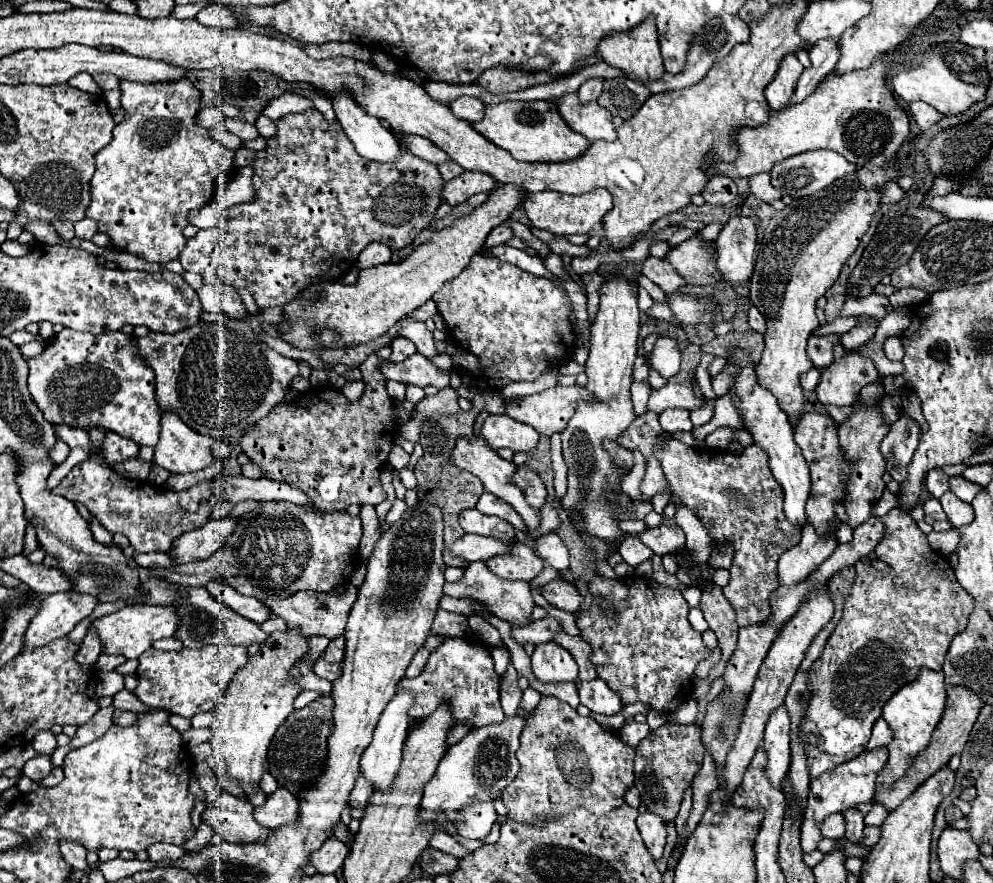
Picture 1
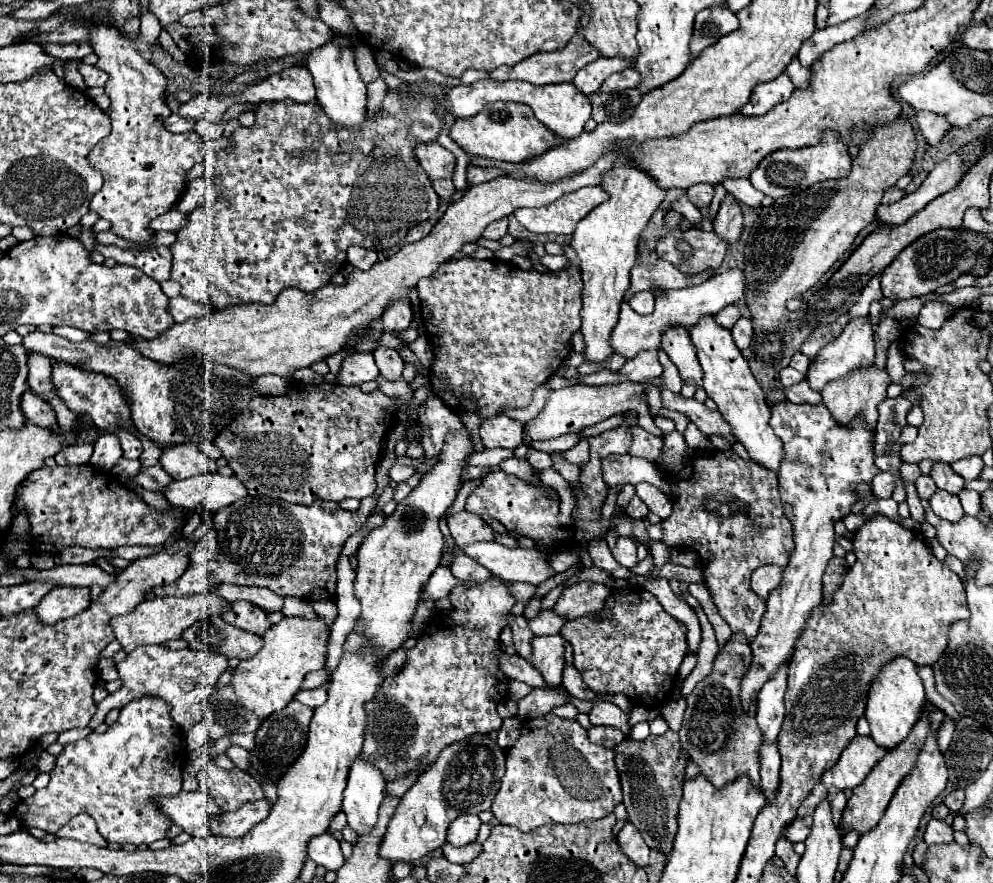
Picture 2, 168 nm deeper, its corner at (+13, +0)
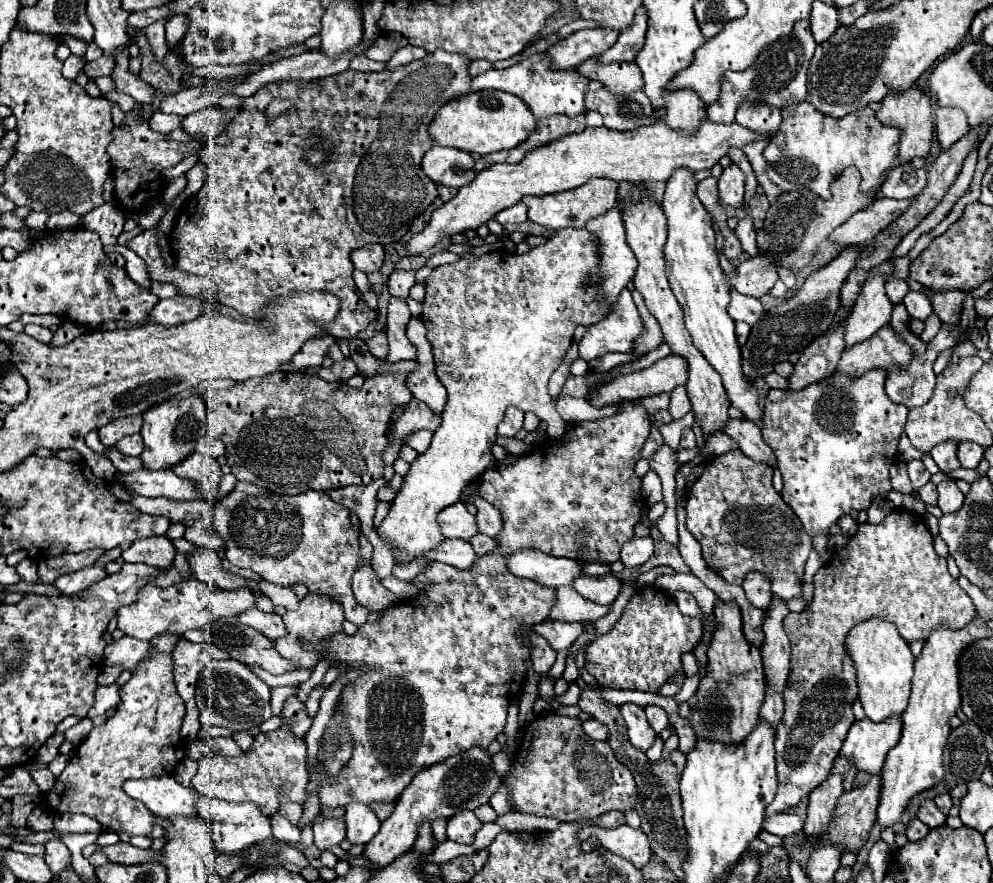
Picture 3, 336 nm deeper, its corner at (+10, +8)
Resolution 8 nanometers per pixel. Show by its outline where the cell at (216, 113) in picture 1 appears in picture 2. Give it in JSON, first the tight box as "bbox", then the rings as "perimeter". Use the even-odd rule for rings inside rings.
{"bbox":[164,114,196,134],"perimeter":[[[170,114],[170,116],[164,120],[164,128],[166,128],[168,132],[176,132],[176,134],[180,134],[180,132],[190,132],[190,130],[194,128],[194,124],[196,124],[196,120],[182,118],[182,116],[178,116],[178,114]]]}

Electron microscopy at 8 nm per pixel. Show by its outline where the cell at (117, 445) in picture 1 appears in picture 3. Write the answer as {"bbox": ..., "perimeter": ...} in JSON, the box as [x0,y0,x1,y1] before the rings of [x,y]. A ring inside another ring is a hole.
{"bbox":[99,416,141,446],"perimeter":[[[127,416],[109,422],[107,426],[99,428],[99,440],[105,446],[115,446],[121,438],[129,434],[137,434],[141,430],[141,416]]]}

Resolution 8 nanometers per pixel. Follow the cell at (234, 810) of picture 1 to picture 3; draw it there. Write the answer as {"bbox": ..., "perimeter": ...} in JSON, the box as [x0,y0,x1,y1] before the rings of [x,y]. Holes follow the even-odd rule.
{"bbox":[123,776,201,818],"perimeter":[[[173,776],[163,778],[149,778],[149,780],[131,780],[123,784],[123,790],[141,800],[153,814],[171,818],[171,816],[185,816],[185,818],[201,818],[199,816],[199,792],[193,786],[179,784]]]}

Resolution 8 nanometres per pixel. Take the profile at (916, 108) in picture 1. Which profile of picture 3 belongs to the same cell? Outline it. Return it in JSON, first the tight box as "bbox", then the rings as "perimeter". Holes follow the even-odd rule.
{"bbox":[935,108,967,148],"perimeter":[[[935,108],[935,132],[941,148],[949,148],[963,134],[967,134],[967,116],[959,108]]]}

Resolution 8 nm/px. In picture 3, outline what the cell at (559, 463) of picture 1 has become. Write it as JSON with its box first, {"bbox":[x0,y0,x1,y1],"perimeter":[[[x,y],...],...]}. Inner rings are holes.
{"bbox":[427,540,477,570],"perimeter":[[[445,540],[443,546],[439,546],[439,550],[435,550],[435,554],[427,554],[427,558],[461,568],[461,570],[469,570],[473,566],[473,562],[477,560],[477,554],[475,554],[471,542]]]}

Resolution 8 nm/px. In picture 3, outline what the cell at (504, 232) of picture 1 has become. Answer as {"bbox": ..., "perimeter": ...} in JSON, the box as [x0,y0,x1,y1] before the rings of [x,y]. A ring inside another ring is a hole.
{"bbox":[495,202,527,224],"perimeter":[[[519,202],[519,204],[515,204],[515,206],[511,206],[511,208],[507,208],[507,210],[501,210],[497,216],[495,216],[495,220],[499,222],[499,224],[519,224],[519,222],[525,222],[527,220],[527,206],[523,206],[523,202]]]}

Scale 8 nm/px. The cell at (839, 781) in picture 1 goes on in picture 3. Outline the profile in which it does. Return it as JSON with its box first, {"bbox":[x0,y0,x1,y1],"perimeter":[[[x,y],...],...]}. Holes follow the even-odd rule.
{"bbox":[839,718,901,774],"perimeter":[[[869,718],[855,720],[839,756],[851,760],[851,764],[859,772],[879,774],[887,758],[887,752],[899,742],[899,734],[901,718],[895,718],[895,722],[881,724],[875,724]]]}

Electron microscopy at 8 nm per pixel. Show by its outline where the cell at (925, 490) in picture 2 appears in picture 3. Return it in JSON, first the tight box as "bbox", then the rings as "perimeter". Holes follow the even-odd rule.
{"bbox":[919,480,937,504],"perimeter":[[[929,480],[923,488],[919,488],[919,498],[923,500],[923,502],[927,502],[927,504],[937,504],[937,486]]]}

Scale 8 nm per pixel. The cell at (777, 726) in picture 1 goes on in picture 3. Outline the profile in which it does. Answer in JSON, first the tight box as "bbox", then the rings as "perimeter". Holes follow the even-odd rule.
{"bbox":[761,600,791,694],"perimeter":[[[773,600],[765,612],[763,634],[765,642],[761,646],[763,666],[765,666],[765,682],[777,694],[783,694],[789,666],[791,666],[791,644],[783,630],[783,618],[789,614],[789,608],[783,600]]]}

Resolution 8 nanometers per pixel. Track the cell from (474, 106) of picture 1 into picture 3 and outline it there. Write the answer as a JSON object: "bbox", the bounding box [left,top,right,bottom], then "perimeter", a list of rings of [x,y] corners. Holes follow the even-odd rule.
{"bbox":[471,54,589,118],"perimeter":[[[543,54],[531,56],[511,68],[505,70],[489,70],[477,78],[471,80],[471,90],[479,92],[479,90],[503,90],[509,94],[515,94],[519,98],[523,98],[523,102],[531,108],[531,112],[535,114],[535,118],[547,118],[553,114],[563,114],[569,118],[577,118],[585,114],[585,94],[589,88],[589,80],[583,78],[577,70],[551,70],[549,62]]]}

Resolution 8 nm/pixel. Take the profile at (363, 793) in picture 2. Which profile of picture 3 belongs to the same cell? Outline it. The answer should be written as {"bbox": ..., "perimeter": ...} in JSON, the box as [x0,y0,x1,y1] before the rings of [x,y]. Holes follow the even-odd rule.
{"bbox":[345,802,381,844],"perimeter":[[[351,802],[345,808],[345,824],[347,824],[347,838],[351,844],[367,844],[379,830],[381,820],[373,812],[369,804]]]}

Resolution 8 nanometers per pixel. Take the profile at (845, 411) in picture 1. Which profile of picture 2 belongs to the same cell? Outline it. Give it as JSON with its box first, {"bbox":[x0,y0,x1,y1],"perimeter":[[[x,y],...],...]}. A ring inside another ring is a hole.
{"bbox":[784,380,822,404],"perimeter":[[[804,380],[804,382],[798,382],[796,386],[784,388],[784,394],[786,394],[786,400],[788,400],[788,402],[794,402],[794,404],[804,404],[804,402],[808,402],[808,404],[818,404],[818,402],[822,400],[820,392],[812,390],[806,380]]]}

